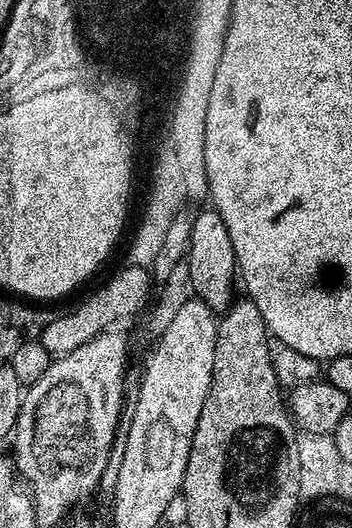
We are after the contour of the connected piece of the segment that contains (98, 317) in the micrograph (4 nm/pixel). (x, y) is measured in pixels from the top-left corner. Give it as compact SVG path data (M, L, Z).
M125 264L105 286L100 286L89 298L84 298L69 314L57 313L40 331L39 345L46 348L54 356L74 352L74 348L82 348L90 340L105 333L119 318L128 318L136 314L144 305L147 307L148 293L152 290L152 278L140 264Z

